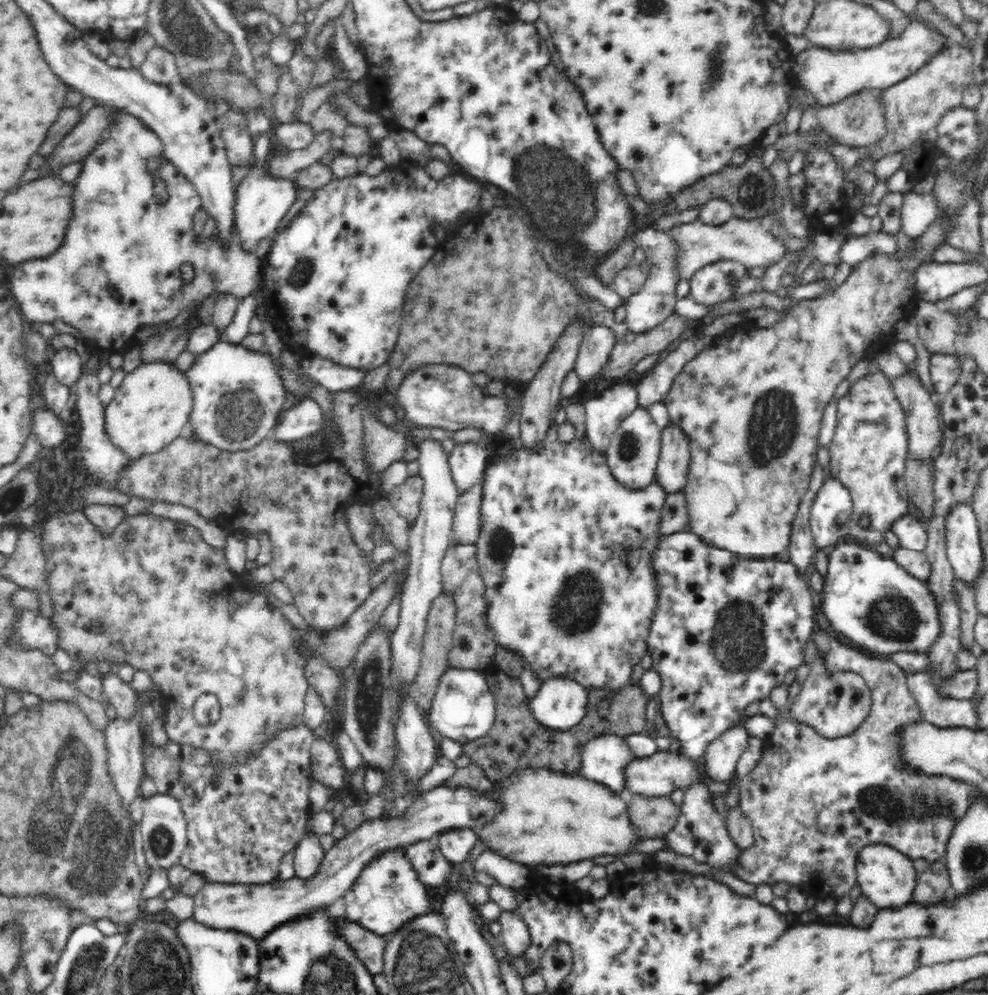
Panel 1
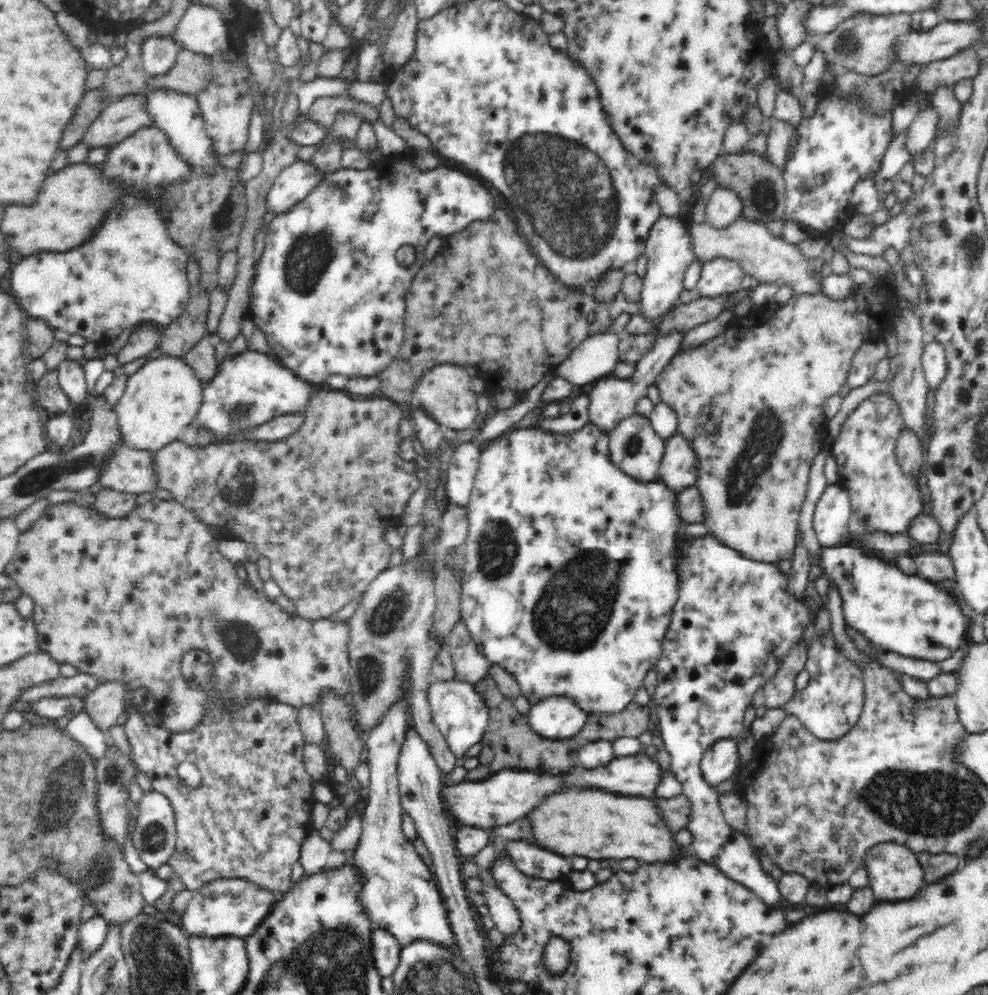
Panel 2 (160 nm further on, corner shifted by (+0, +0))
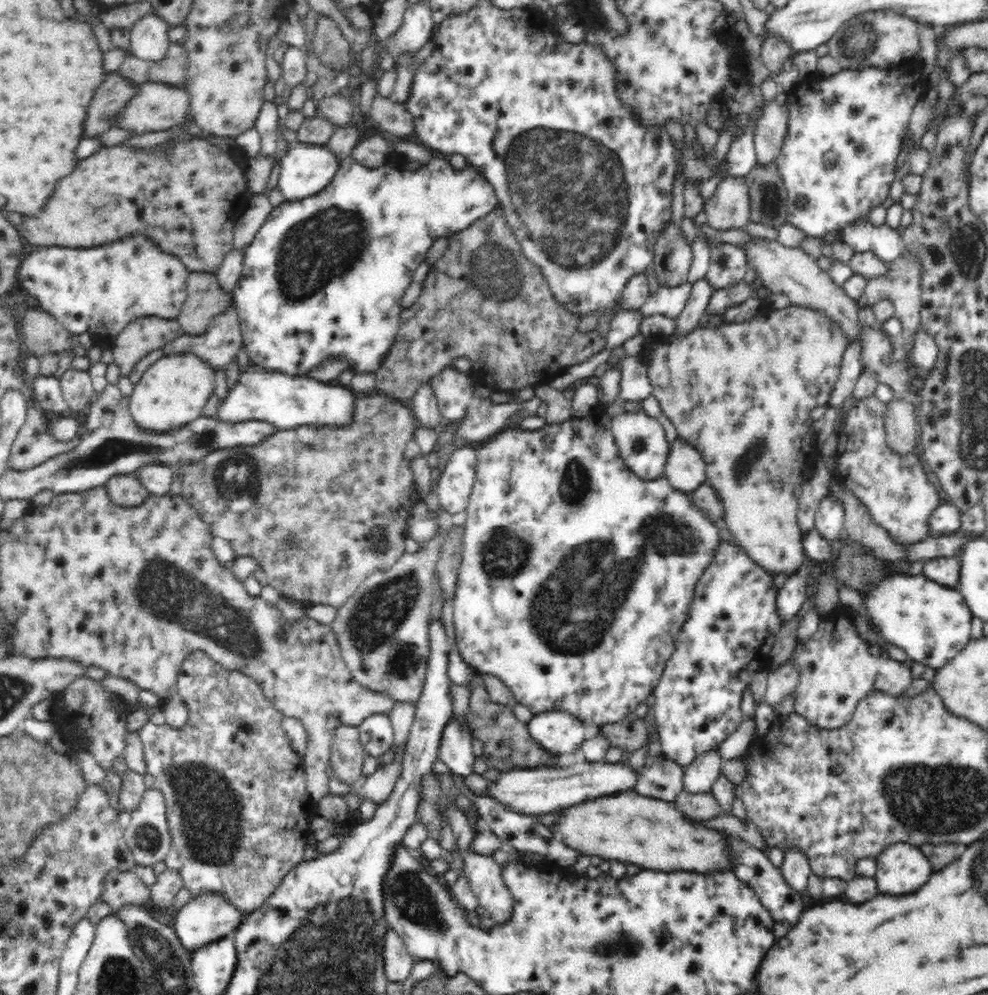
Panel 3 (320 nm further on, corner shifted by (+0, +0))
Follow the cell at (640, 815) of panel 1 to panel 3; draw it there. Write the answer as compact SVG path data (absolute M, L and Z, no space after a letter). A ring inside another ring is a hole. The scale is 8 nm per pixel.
M683 791L678 794L675 804L682 814L696 821L716 818L723 814L722 803L718 803L713 792L689 794Z

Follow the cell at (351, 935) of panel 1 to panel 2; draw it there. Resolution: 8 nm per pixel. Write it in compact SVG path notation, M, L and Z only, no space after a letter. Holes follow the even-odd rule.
M374 928L371 932L373 940L373 960L376 972L383 977L391 977L399 965L399 952L403 946L388 931Z

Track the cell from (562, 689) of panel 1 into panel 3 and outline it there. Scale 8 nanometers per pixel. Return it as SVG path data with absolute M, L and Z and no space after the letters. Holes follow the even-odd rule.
M561 710L533 715L527 722L530 736L553 756L575 754L586 740L586 724Z

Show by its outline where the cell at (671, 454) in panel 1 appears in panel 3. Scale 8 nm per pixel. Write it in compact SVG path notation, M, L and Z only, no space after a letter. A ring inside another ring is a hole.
M684 439L670 444L663 476L679 491L692 494L707 482L706 463L700 451Z

